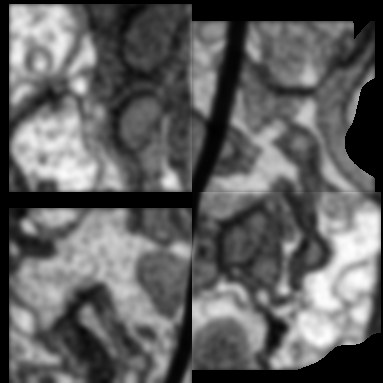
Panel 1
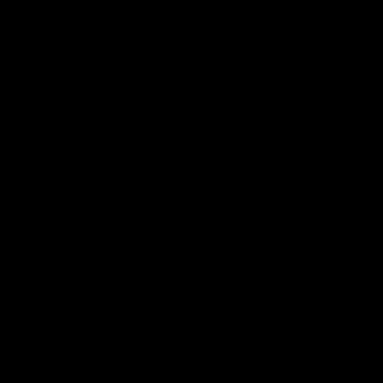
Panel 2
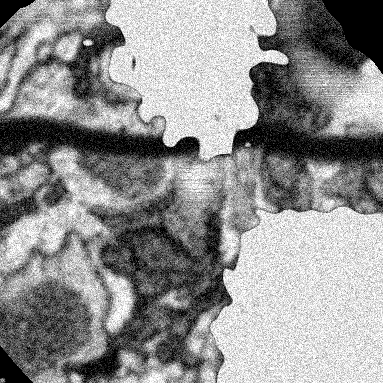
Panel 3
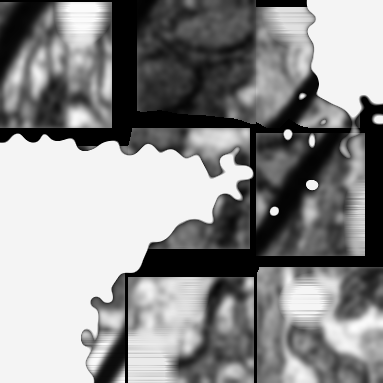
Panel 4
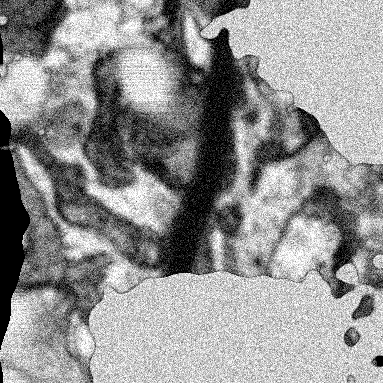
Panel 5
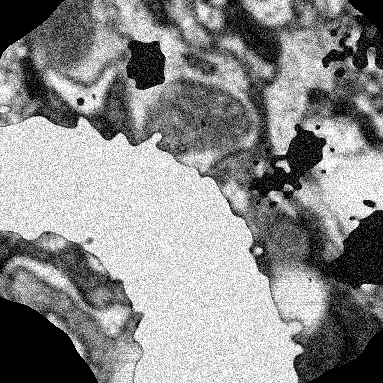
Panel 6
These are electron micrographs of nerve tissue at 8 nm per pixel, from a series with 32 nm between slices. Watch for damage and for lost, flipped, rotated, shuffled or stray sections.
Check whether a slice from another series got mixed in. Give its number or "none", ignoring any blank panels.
none

